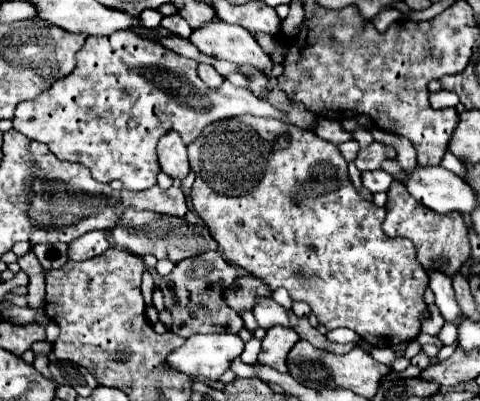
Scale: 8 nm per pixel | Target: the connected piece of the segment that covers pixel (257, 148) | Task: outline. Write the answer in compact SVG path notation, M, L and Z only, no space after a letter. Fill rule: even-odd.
M239 115L239 117L229 117L215 121L203 129L203 133L187 145L189 149L189 165L191 171L197 175L193 189L191 189L191 203L197 211L197 215L205 221L209 227L213 239L219 243L223 249L225 261L245 269L247 273L261 277L271 289L285 287L291 295L293 301L305 301L315 317L319 319L321 325L327 329L337 329L337 327L347 327L353 329L365 343L373 347L393 347L399 343L413 341L421 333L421 323L431 317L427 303L423 301L423 293L429 285L429 277L421 263L417 261L417 251L413 241L405 237L387 237L381 229L383 219L385 219L385 207L377 207L375 203L369 203L361 199L361 195L355 191L351 181L347 179L347 163L339 151L337 145L317 137L311 131L297 129L295 125L287 125L275 117L255 117L255 115Z

